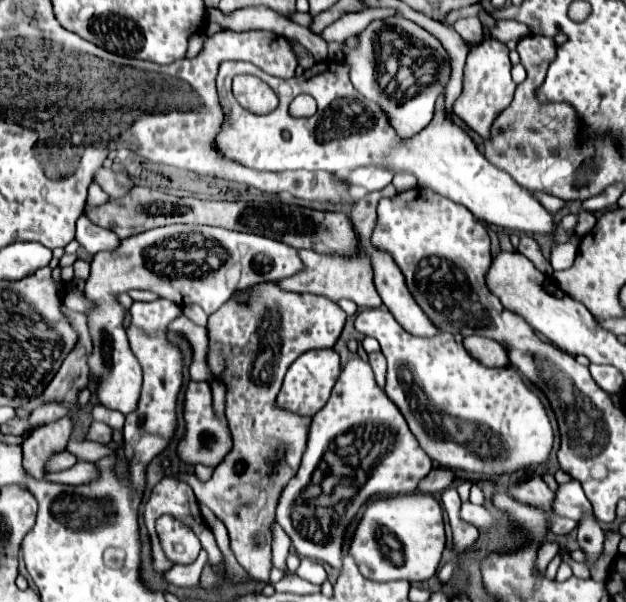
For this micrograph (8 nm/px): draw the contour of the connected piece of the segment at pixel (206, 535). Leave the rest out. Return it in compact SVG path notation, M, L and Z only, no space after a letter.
M168 477L168 479L162 479L162 481L156 485L156 489L152 491L150 499L146 501L144 513L142 513L142 515L144 515L144 525L146 525L146 529L148 529L150 543L152 543L152 567L156 569L156 573L164 573L164 571L168 571L168 569L172 567L172 563L164 557L162 547L160 547L160 541L158 541L158 537L156 537L156 531L154 531L154 521L156 521L160 515L166 515L166 513L172 515L174 519L182 521L184 525L188 525L196 535L200 535L200 541L202 541L202 545L204 545L204 549L208 551L208 557L210 557L208 563L212 563L212 565L222 563L222 553L220 553L220 549L218 549L218 545L216 545L214 533L210 531L210 527L206 527L202 515L200 515L200 507L198 507L198 501L196 501L192 489L190 489L186 483L180 483L180 481L172 479L172 477Z

